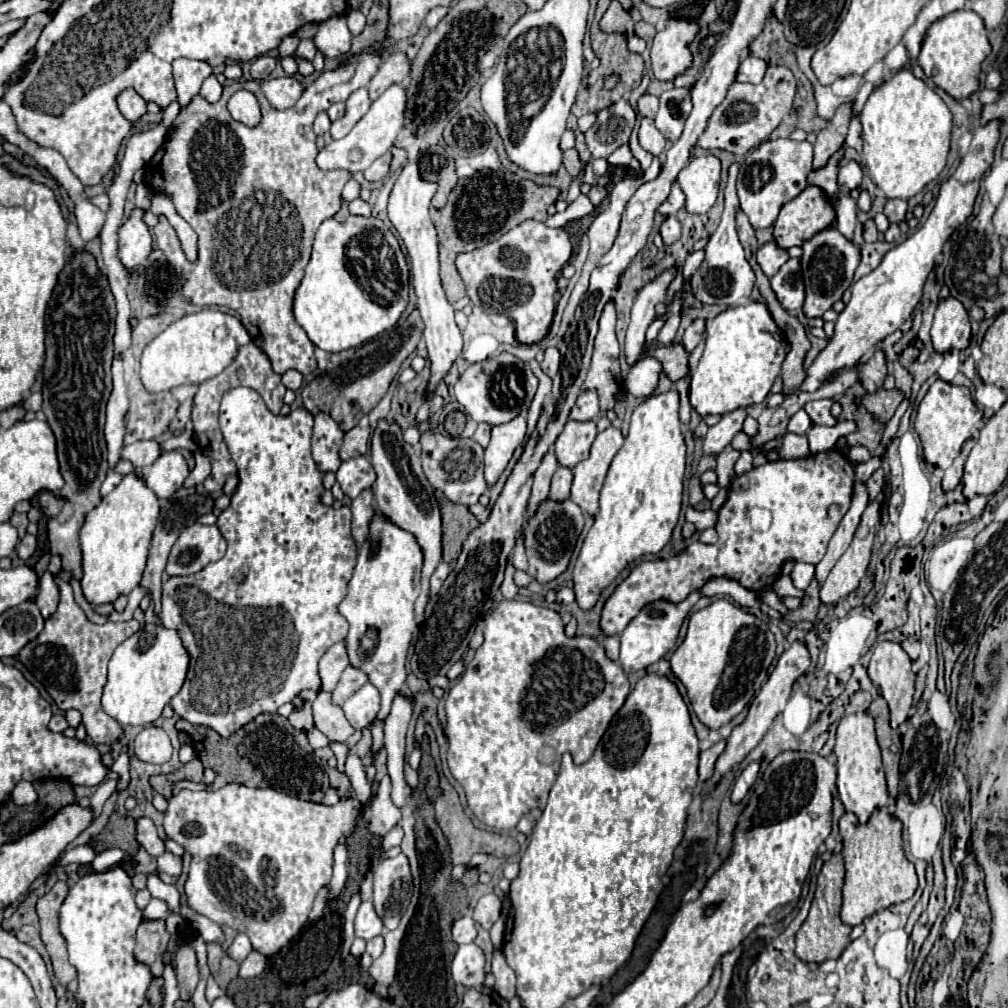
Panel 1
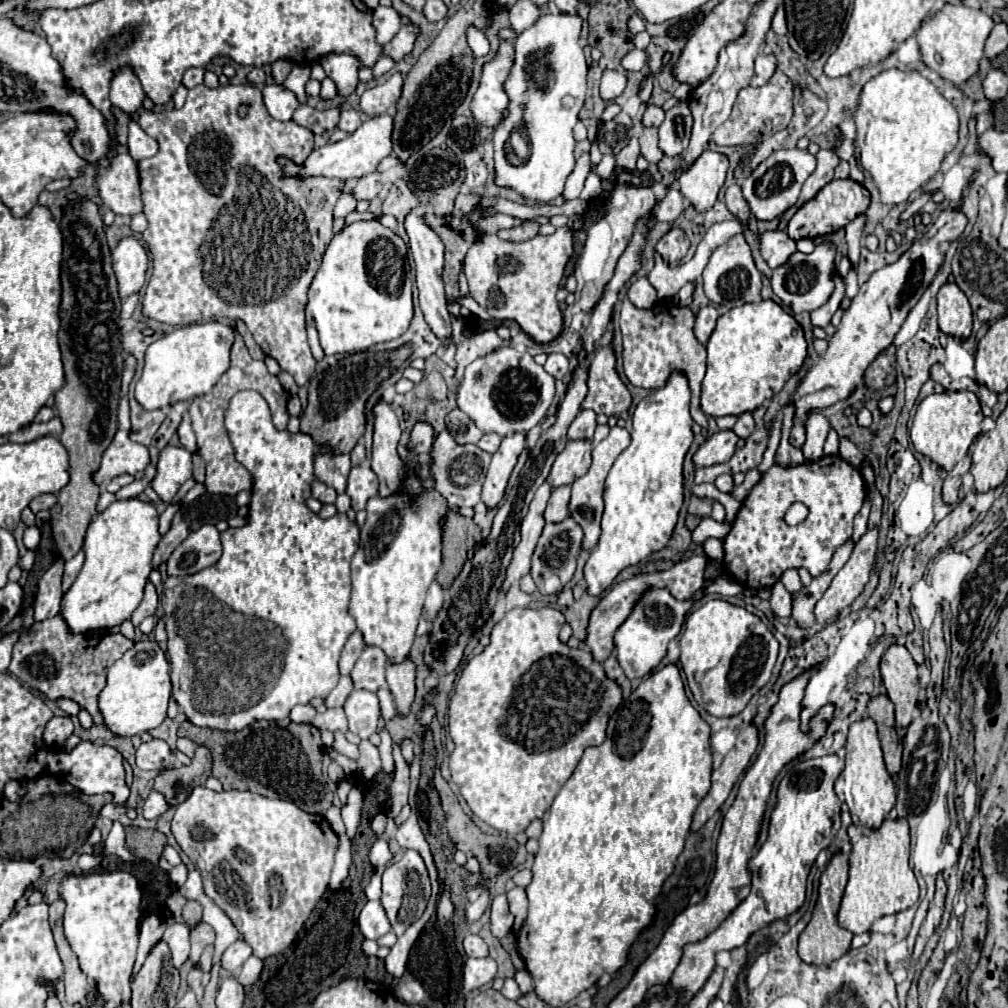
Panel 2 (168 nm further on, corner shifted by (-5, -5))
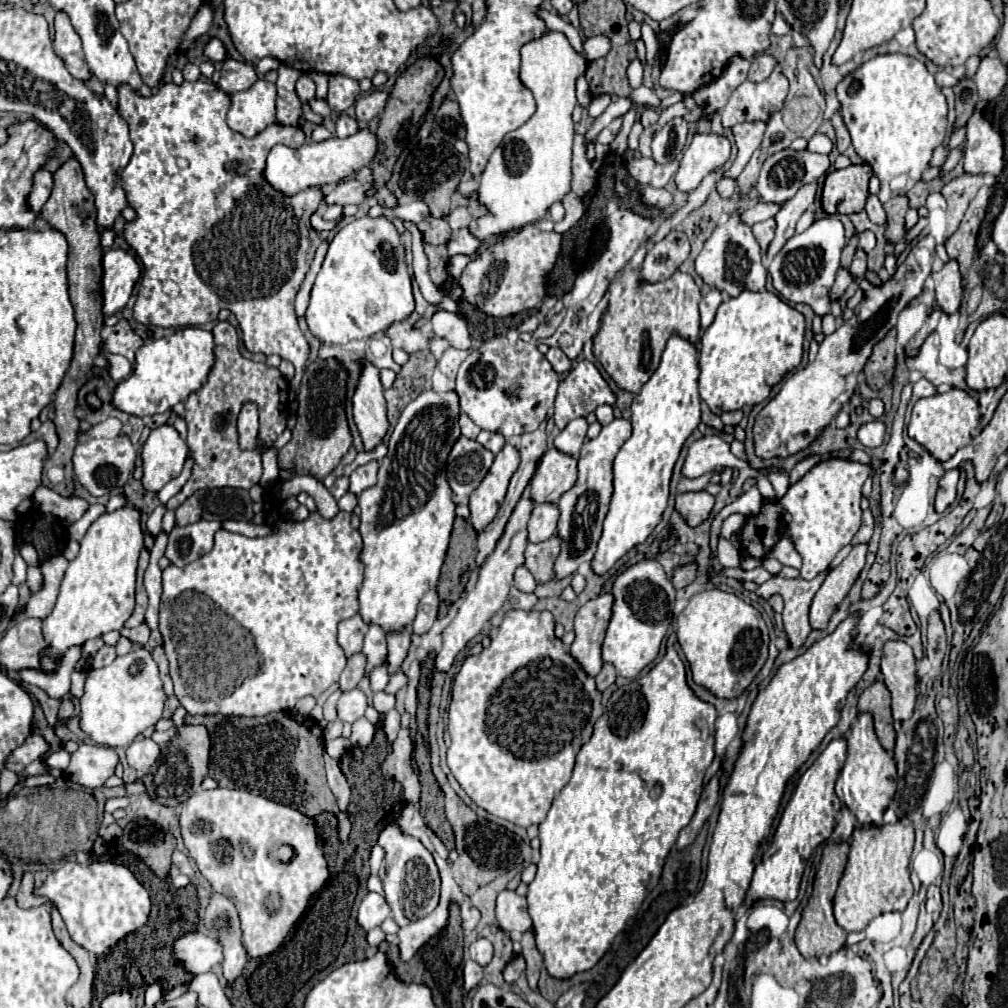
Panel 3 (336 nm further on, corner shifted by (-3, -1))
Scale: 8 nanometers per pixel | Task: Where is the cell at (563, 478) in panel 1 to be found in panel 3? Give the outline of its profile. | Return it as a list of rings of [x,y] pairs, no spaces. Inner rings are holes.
[[[536,504],[532,510],[532,518],[528,522],[528,540],[542,542],[556,534],[560,510],[556,504]]]

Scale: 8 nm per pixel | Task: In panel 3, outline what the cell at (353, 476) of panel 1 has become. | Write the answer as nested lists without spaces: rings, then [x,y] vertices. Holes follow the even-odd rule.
[[[374,460],[364,466],[358,466],[350,474],[350,492],[360,496],[360,492],[364,492],[366,488],[376,484],[376,474],[378,474],[378,462],[374,462]]]

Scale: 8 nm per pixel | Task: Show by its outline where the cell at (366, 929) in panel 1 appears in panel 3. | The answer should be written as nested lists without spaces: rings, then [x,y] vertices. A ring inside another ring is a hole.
[[[370,892],[362,900],[362,904],[358,908],[358,924],[366,932],[372,930],[372,928],[378,928],[388,916],[390,916],[390,908],[388,908],[388,904],[386,904],[386,900],[384,900],[382,894]]]

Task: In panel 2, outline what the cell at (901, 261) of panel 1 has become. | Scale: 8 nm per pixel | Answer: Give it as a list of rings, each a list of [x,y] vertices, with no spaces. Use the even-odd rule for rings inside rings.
[[[944,210],[940,218],[934,222],[934,226],[914,244],[910,250],[906,250],[898,262],[884,266],[882,270],[874,272],[866,284],[860,286],[856,298],[852,300],[852,306],[844,312],[842,322],[832,338],[828,338],[828,350],[818,360],[816,366],[808,370],[808,374],[802,378],[794,394],[790,396],[790,402],[794,404],[794,424],[790,430],[790,444],[796,448],[802,448],[806,440],[806,428],[804,422],[810,414],[810,410],[822,410],[830,408],[836,402],[848,398],[858,382],[864,376],[864,370],[870,366],[870,362],[894,342],[896,332],[900,330],[902,322],[906,320],[908,312],[916,306],[920,300],[924,288],[932,282],[936,270],[940,268],[944,260],[944,242],[956,240],[966,226],[966,216],[954,210]]]

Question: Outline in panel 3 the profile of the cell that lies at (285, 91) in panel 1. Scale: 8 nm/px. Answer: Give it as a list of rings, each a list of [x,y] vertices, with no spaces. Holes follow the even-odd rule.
[[[258,80],[248,90],[232,94],[226,122],[246,138],[256,136],[268,124],[276,122],[276,84]]]

